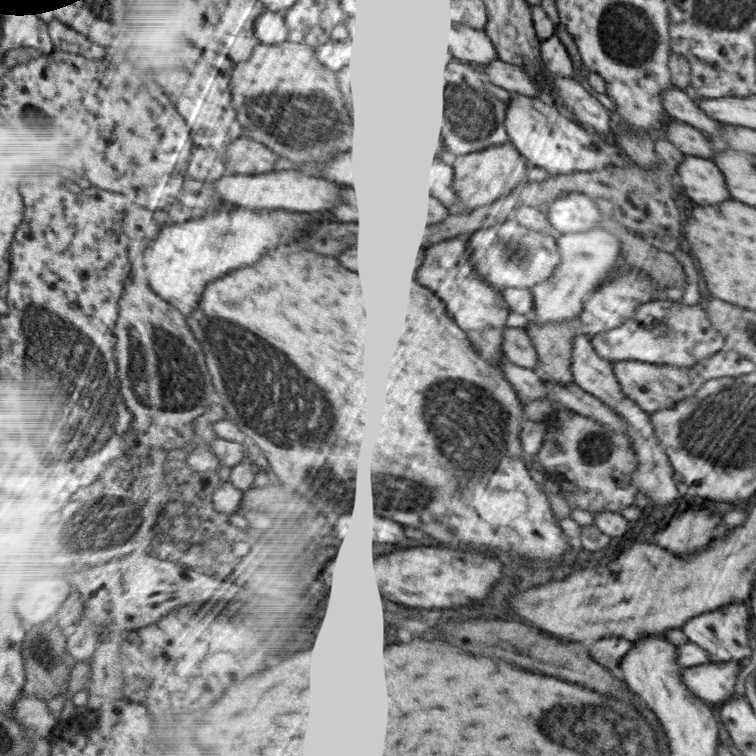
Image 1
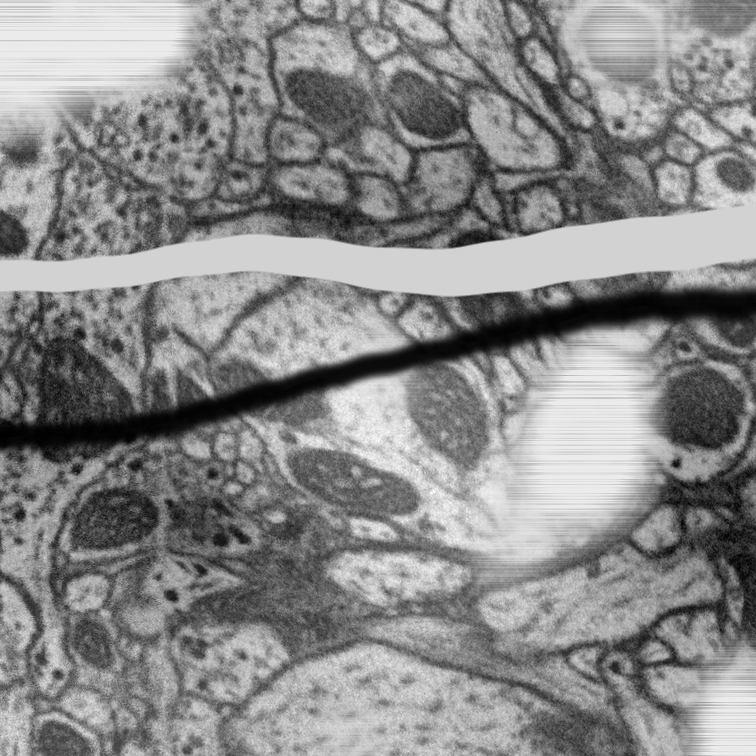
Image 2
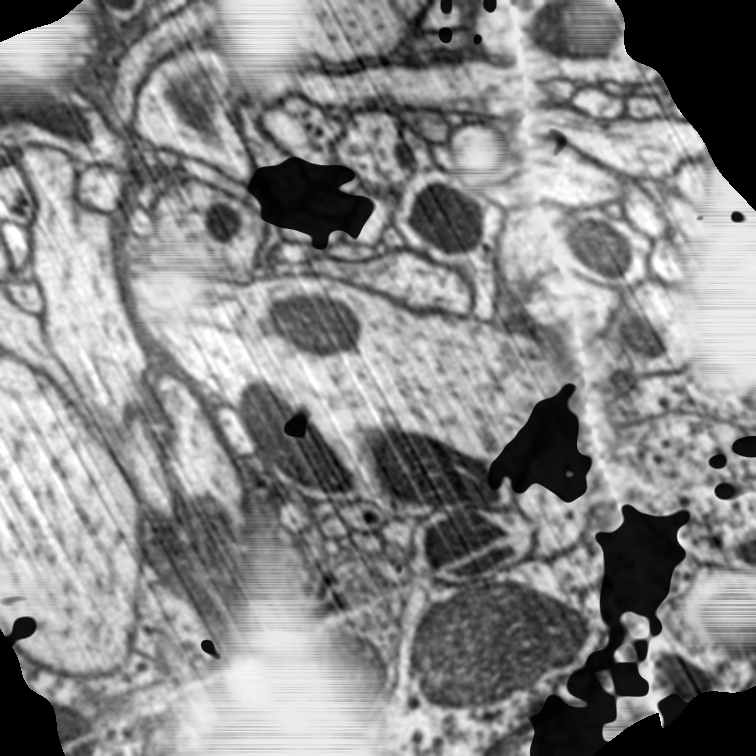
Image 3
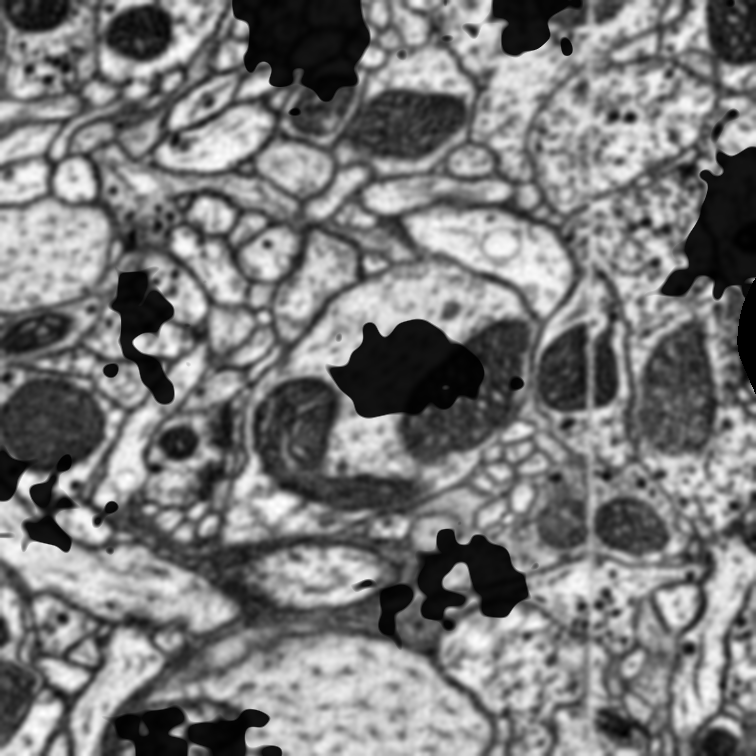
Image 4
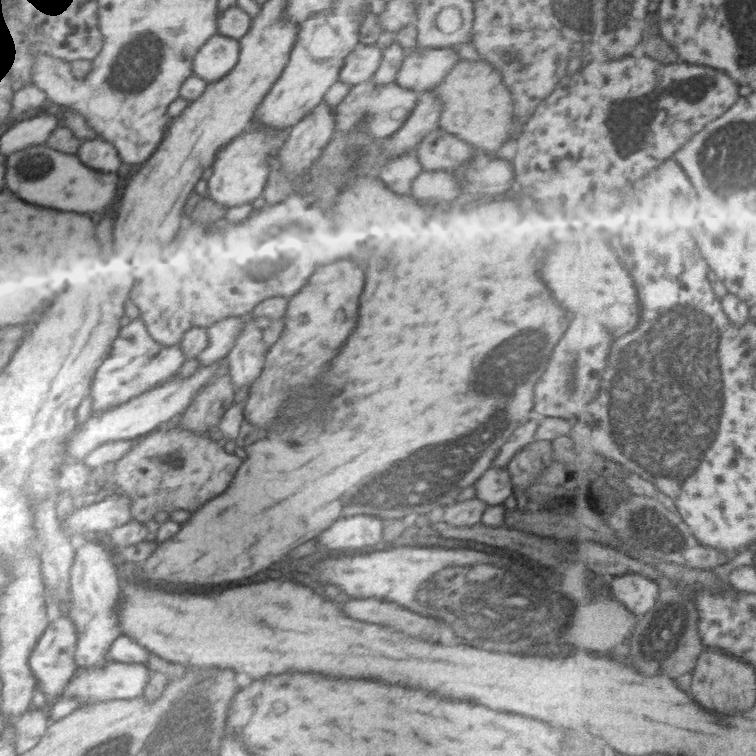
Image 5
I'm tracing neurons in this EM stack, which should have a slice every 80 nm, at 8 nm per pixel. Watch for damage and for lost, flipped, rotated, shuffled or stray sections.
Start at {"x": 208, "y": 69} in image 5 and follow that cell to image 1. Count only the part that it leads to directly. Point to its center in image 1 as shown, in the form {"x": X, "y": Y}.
{"x": 556, "y": 57}

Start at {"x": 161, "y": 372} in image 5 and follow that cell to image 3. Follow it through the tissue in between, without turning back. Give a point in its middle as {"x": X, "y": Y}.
{"x": 303, "y": 130}

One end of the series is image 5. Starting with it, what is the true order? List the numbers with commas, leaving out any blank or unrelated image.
5, 3, 2, 1, 4

